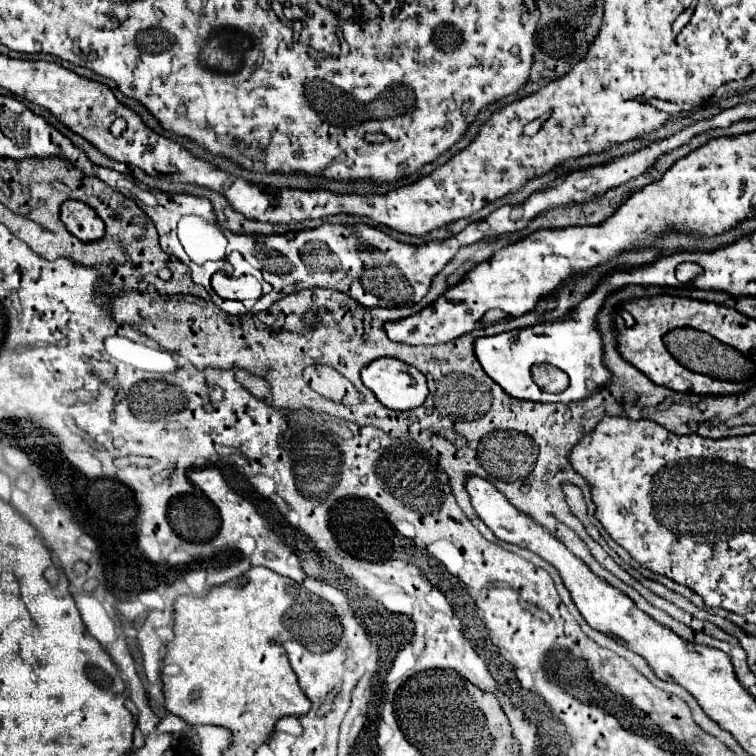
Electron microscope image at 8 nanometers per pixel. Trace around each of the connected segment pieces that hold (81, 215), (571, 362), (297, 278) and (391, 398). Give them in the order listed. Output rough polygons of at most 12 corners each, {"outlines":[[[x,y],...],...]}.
{"outlines":[[[64,201],[60,219],[80,241],[98,241],[104,221],[80,201]],[[574,315],[480,337],[474,353],[516,399],[540,393],[530,367],[610,375],[596,323]],[[366,223],[280,235],[278,289],[418,303],[446,263]],[[394,357],[360,377],[394,411],[420,407],[426,377]]]}

